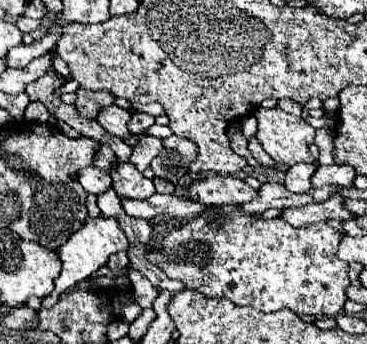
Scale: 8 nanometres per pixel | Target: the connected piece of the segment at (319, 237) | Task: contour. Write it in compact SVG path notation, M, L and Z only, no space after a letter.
M237 204L211 208L203 212L199 218L189 220L181 228L173 228L161 242L159 248L147 252L147 260L161 268L169 278L181 280L187 288L199 290L205 296L227 298L239 306L253 306L261 312L275 312L281 308L291 308L297 314L311 314L315 318L335 316L343 310L345 304L345 290L351 284L347 278L349 264L341 262L335 252L341 242L341 234L327 226L325 222L293 228L285 224L281 218L263 220L259 214L243 214L239 212Z

